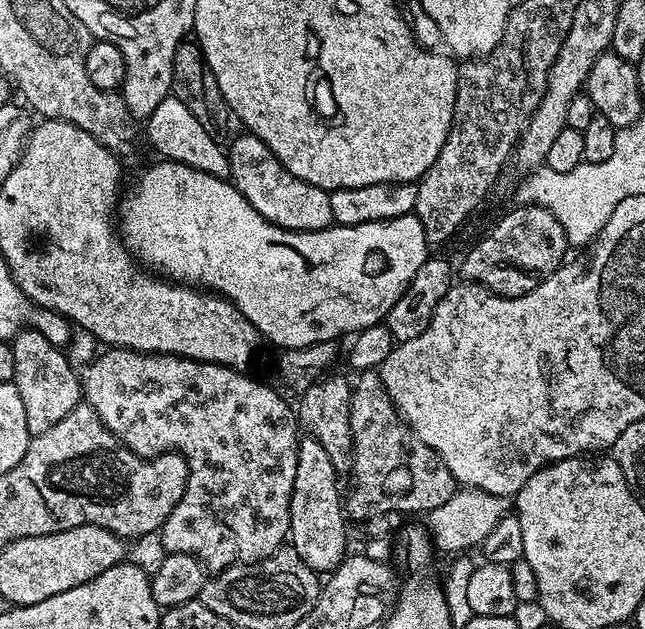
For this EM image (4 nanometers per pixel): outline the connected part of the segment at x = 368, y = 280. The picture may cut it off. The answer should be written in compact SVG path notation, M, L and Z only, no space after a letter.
M161 159L160 164L152 164L140 176L140 181L132 188L132 193L123 197L118 208L118 232L124 241L124 247L132 253L133 257L141 265L147 266L153 273L167 278L173 282L179 282L189 286L199 286L204 290L211 290L225 296L250 322L254 325L265 341L277 344L277 349L301 348L311 344L321 344L327 340L339 341L340 336L355 334L363 328L369 328L381 323L387 317L388 312L394 306L394 302L400 300L400 296L408 289L408 283L416 277L417 272L429 263L428 251L430 245L424 227L419 218L414 214L402 217L394 217L392 220L366 221L358 226L341 224L330 228L323 228L317 232L291 232L289 228L279 228L274 222L262 218L250 202L236 189L231 179L215 177L214 174L204 173L202 170L192 169L188 165L178 161Z

